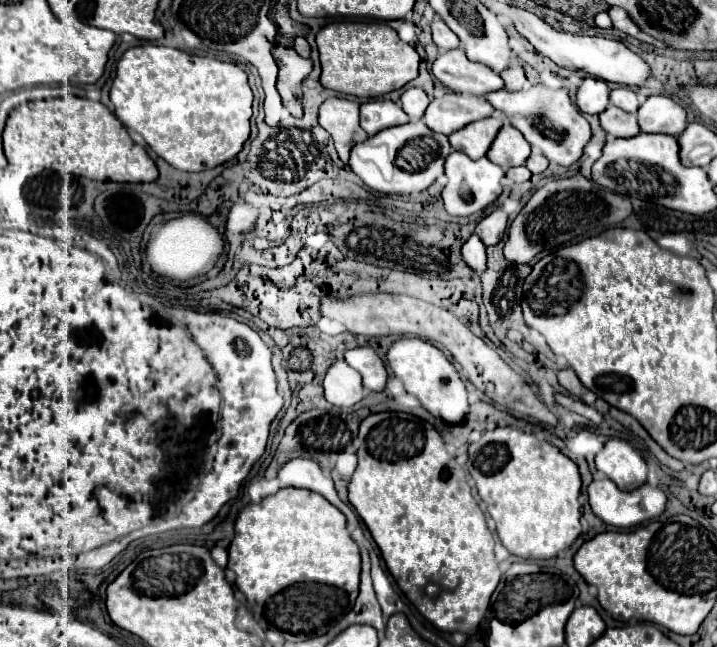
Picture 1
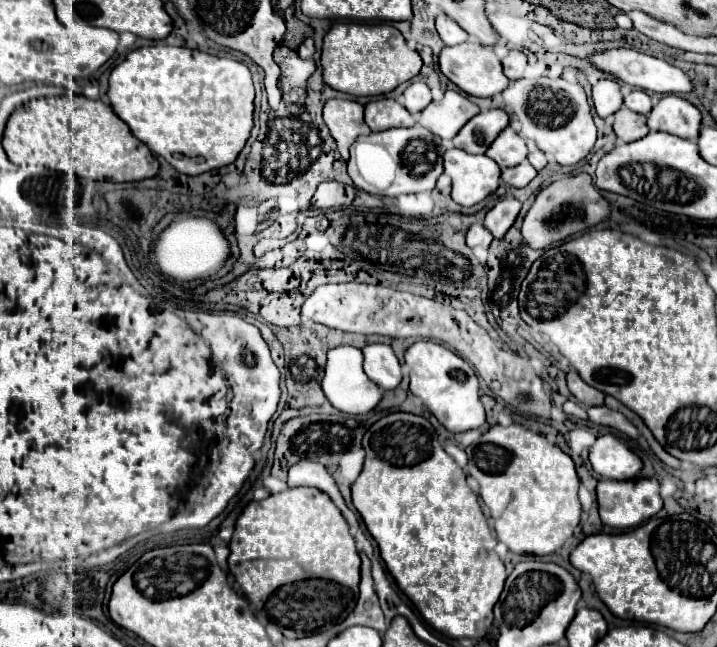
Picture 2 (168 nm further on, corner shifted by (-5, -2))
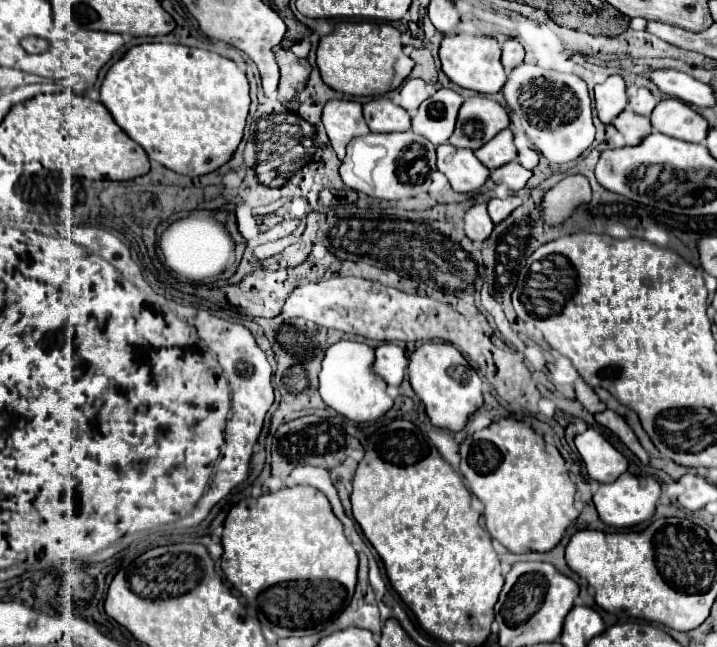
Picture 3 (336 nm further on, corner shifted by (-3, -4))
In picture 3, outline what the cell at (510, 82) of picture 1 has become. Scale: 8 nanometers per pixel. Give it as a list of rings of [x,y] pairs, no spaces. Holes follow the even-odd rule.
[[[506,40],[502,44],[502,64],[506,72],[512,72],[520,64],[520,60],[524,60],[524,48],[516,40]]]

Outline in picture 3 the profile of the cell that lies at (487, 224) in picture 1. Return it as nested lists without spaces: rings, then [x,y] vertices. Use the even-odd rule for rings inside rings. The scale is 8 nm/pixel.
[[[508,196],[508,198],[504,198],[504,200],[492,198],[492,200],[488,202],[488,214],[490,214],[490,218],[492,218],[494,224],[500,224],[500,222],[506,220],[520,204],[522,204],[522,200],[520,200],[518,196]]]

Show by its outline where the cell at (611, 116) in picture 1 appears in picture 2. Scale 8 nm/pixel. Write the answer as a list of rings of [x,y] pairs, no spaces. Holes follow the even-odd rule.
[[[622,108],[614,114],[614,132],[622,142],[634,142],[644,138],[650,130],[646,126],[646,116]]]

